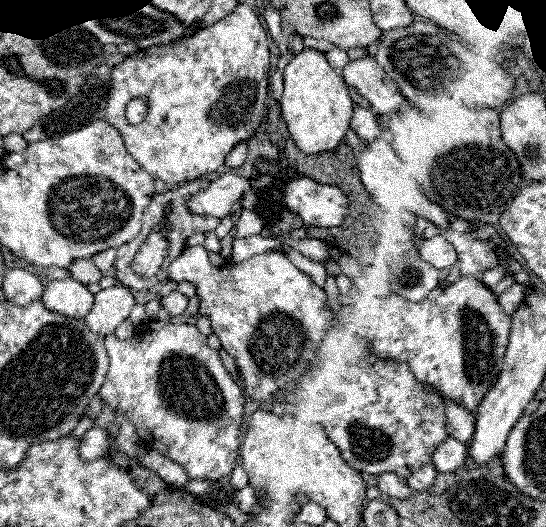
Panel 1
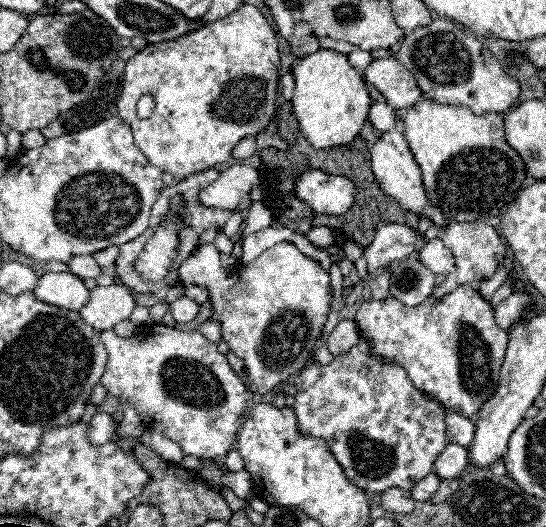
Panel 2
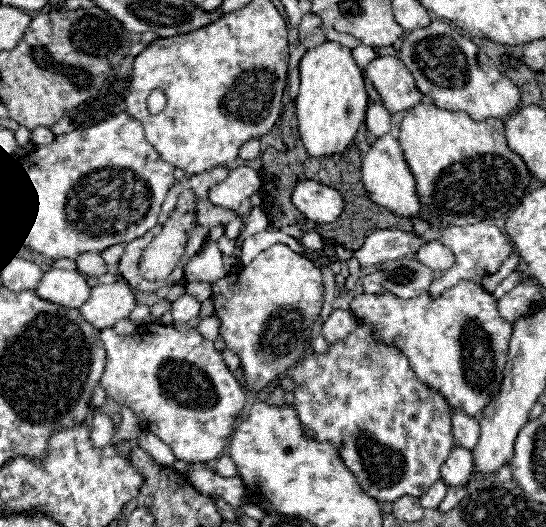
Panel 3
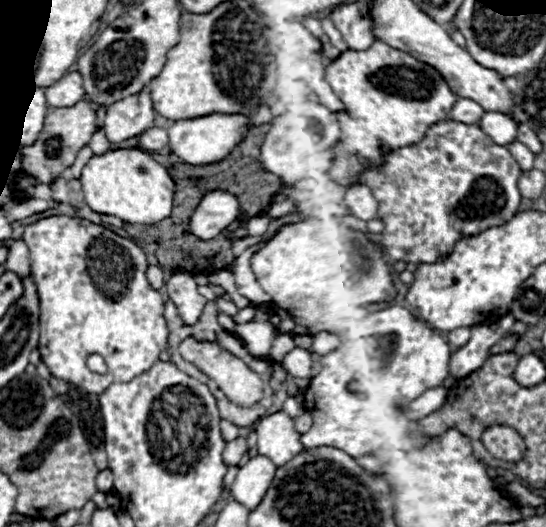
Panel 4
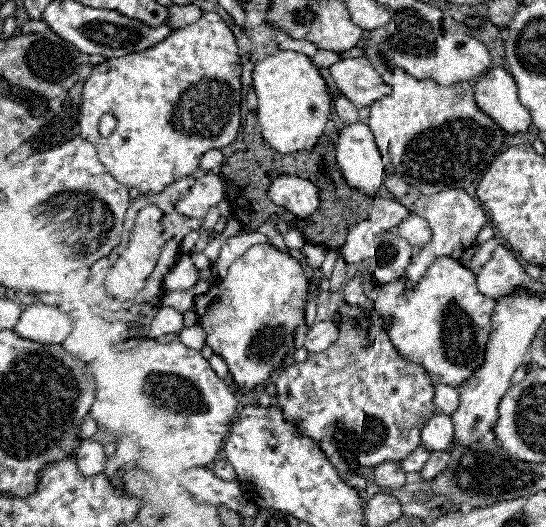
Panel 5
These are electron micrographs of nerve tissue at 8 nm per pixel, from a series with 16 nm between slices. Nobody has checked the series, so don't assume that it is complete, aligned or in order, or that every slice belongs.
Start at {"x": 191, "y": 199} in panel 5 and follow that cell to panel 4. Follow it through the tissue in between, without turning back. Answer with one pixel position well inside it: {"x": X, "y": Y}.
{"x": 182, "y": 287}

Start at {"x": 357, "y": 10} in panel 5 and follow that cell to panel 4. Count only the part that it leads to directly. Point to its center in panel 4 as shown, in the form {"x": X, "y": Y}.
{"x": 66, "y": 93}

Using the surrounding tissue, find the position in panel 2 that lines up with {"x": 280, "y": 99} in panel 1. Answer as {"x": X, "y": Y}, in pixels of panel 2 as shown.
{"x": 291, "y": 97}

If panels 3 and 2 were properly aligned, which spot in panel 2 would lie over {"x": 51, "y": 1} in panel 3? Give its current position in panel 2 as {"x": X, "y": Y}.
{"x": 48, "y": 4}

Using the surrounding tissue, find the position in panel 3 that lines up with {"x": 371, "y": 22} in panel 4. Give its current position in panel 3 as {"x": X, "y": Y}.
{"x": 529, "y": 317}

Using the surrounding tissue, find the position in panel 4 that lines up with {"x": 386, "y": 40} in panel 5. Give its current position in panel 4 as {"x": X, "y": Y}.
{"x": 98, "y": 80}

